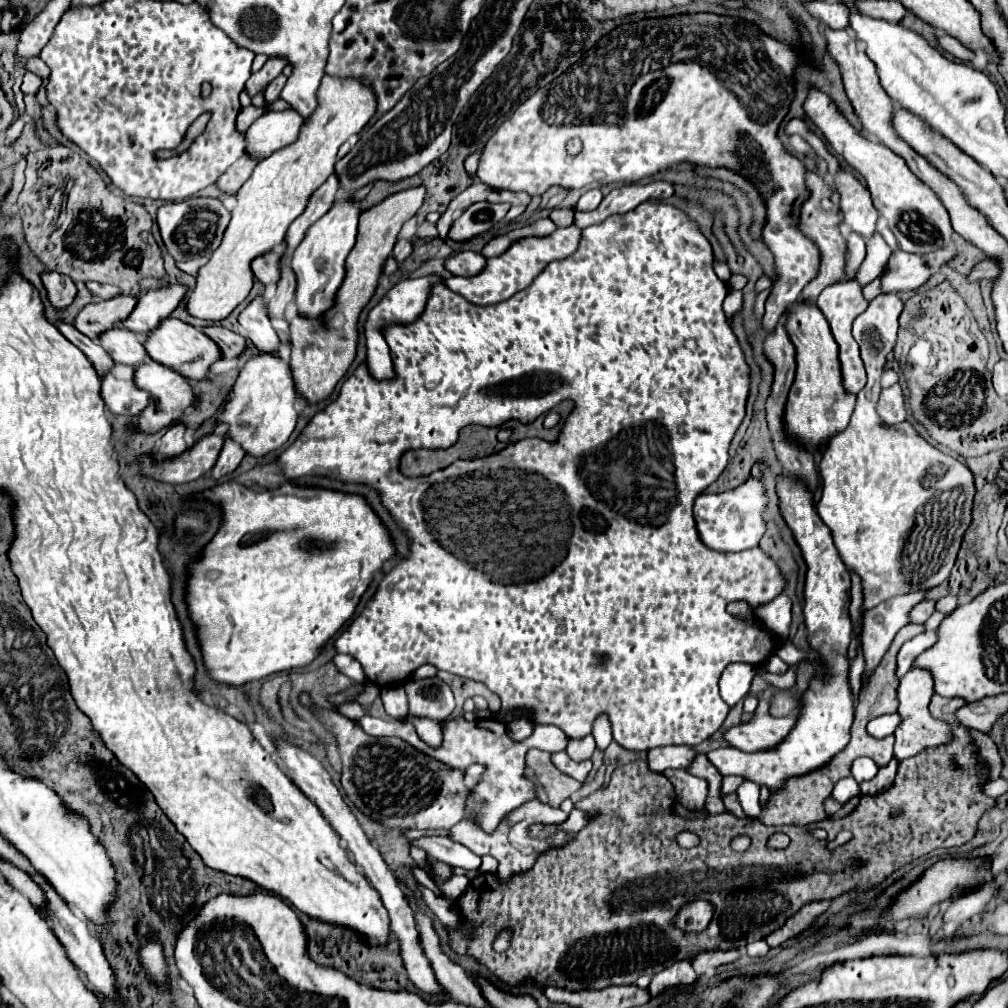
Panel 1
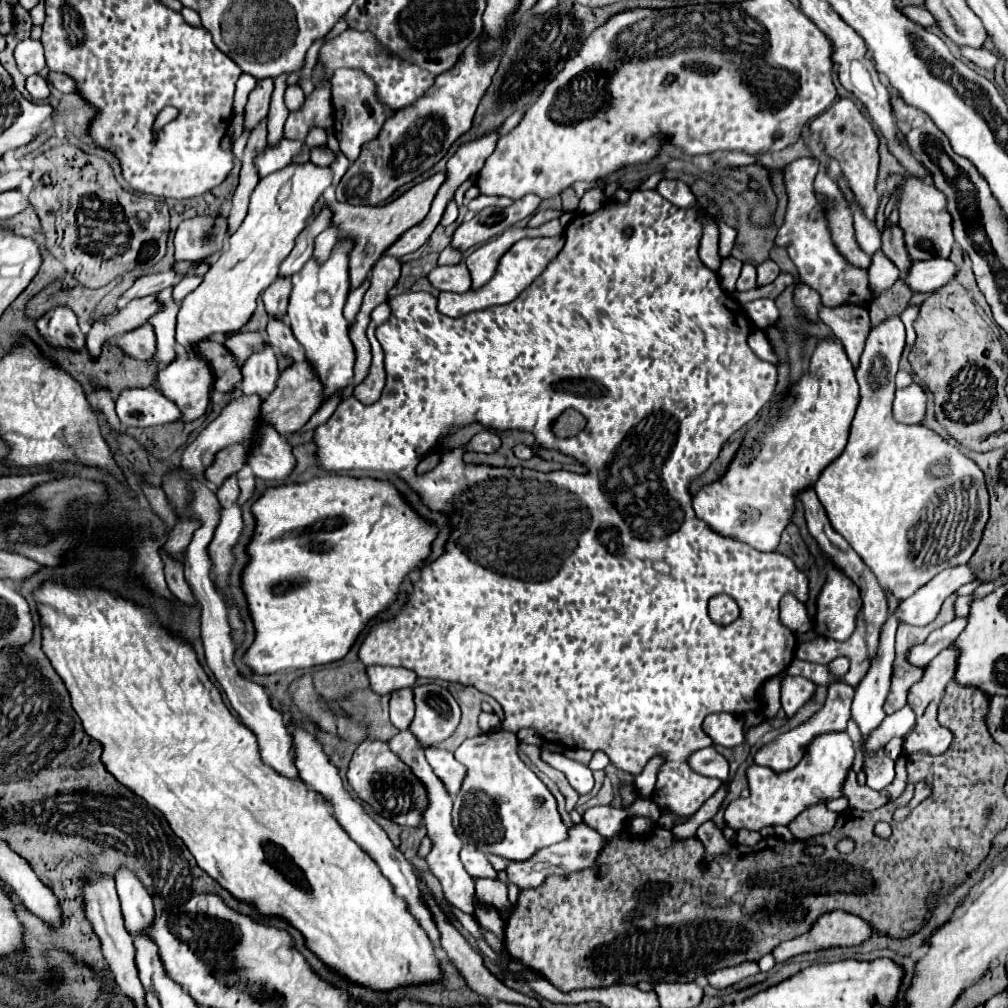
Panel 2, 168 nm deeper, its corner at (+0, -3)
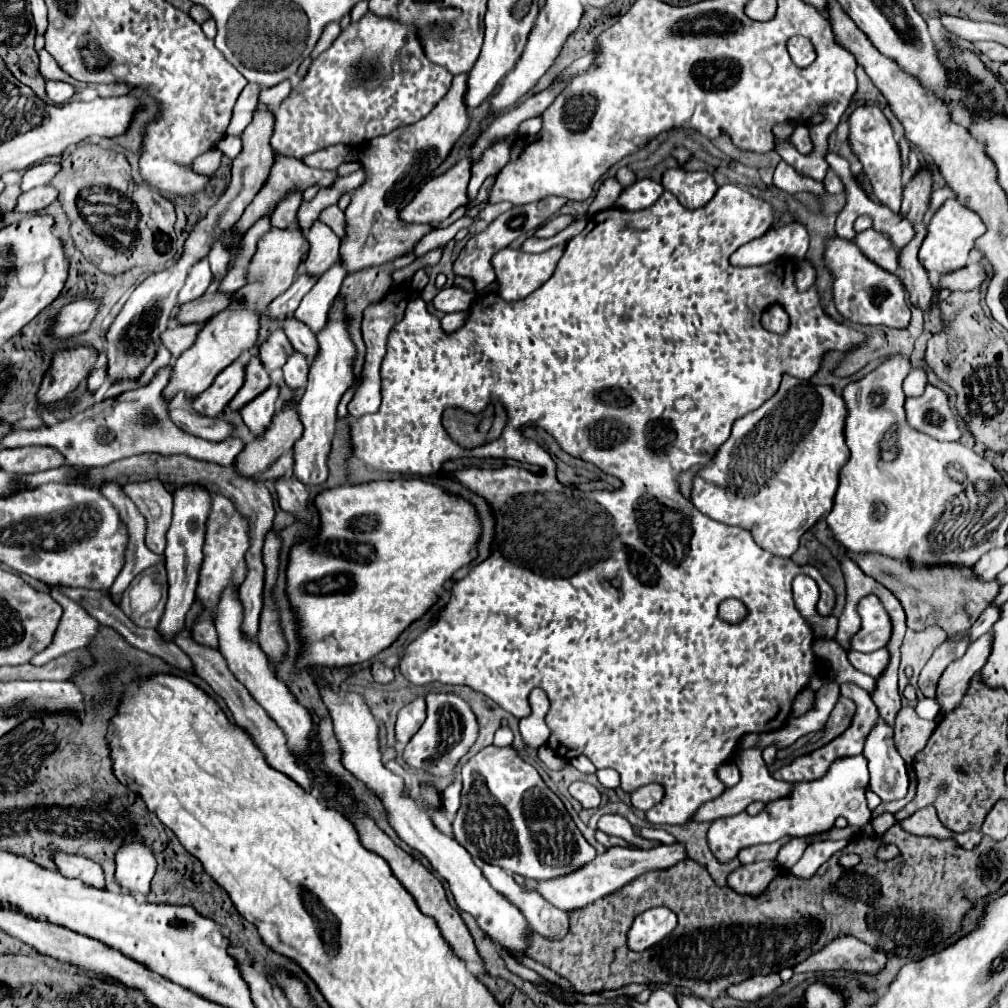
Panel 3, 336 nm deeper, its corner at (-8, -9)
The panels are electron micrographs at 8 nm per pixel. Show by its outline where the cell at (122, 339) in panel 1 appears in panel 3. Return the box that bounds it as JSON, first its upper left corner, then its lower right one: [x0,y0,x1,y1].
[160,325,200,359]

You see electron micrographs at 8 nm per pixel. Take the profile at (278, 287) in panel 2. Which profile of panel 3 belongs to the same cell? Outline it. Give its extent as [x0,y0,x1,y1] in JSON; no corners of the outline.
[282,315,318,361]

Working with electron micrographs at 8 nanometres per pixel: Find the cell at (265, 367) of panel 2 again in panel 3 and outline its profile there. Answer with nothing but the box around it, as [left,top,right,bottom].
[240,385,280,435]

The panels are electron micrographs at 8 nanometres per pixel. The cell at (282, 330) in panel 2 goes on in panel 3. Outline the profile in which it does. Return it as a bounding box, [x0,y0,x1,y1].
[282,351,308,389]

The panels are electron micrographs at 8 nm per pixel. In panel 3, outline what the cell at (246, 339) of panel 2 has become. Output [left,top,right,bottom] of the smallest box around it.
[258,329,290,369]

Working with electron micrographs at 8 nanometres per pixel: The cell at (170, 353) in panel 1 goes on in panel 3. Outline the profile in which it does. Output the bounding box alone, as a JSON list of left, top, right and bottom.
[228,357,270,409]

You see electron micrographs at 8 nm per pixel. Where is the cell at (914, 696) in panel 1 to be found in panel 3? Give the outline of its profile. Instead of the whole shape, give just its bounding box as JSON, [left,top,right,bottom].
[934,633,992,717]

